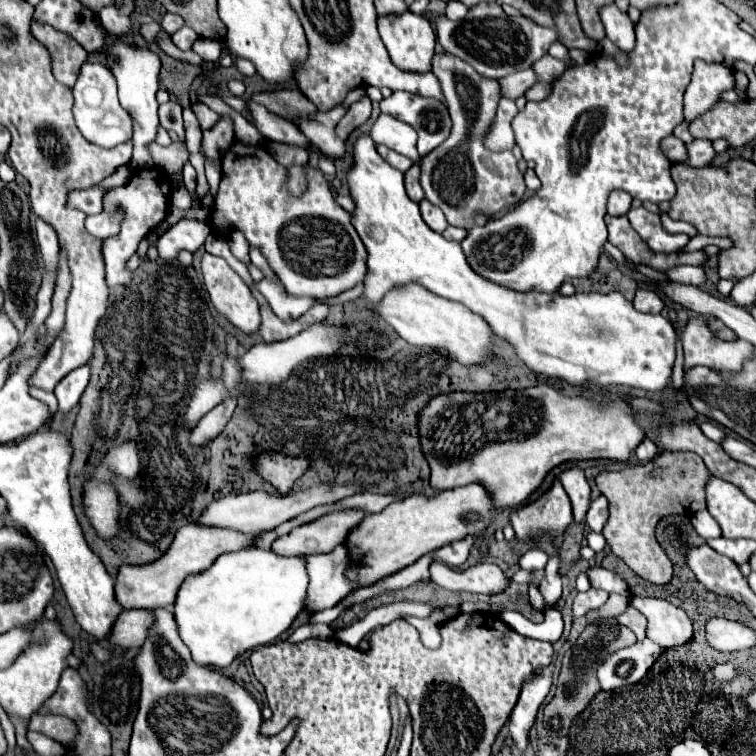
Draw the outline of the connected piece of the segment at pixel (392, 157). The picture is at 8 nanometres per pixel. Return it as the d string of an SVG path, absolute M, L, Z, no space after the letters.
M377 146L377 152L393 166L393 168L397 168L397 170L401 170L401 172L405 172L405 170L409 170L411 168L411 160L409 158L405 158L405 156L401 156L401 154L397 154L397 152L393 152L393 150L389 150L387 146Z

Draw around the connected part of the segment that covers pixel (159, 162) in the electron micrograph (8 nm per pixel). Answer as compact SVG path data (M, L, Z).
M151 144L151 156L155 166L163 168L169 176L177 174L183 170L183 166L189 162L189 150L185 148L185 144L171 144L167 148L161 148L159 144Z

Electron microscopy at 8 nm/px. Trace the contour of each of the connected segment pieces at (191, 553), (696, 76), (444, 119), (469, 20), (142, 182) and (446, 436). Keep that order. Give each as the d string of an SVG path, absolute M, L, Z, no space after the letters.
M189 522L177 530L171 548L157 562L151 562L145 566L127 566L127 564L121 566L115 580L117 602L123 608L147 608L147 610L173 606L177 592L187 576L207 570L215 562L215 558L221 554L251 548L253 540L255 536L245 536L231 528L213 528L213 526Z
M703 60L695 62L691 84L685 92L685 120L691 122L705 114L713 104L721 100L721 94L733 90L733 72L721 64L707 64Z
M393 92L389 98L381 100L381 112L407 122L417 132L417 150L421 156L427 156L431 150L435 150L451 132L447 106L433 98L413 96L409 92Z
M497 2L471 6L467 16L459 22L449 20L441 12L423 12L423 18L435 24L437 40L445 52L469 62L481 76L495 80L531 68L531 64L543 58L549 46L557 40L557 34L551 28L541 28L525 16L507 16Z
M159 168L139 170L125 186L111 188L105 194L105 198L103 198L105 210L115 210L117 206L121 206L127 214L123 224L121 224L121 232L117 236L107 238L103 244L103 256L105 256L105 266L107 266L107 286L109 288L115 288L117 284L129 284L131 282L133 272L127 268L127 260L137 250L139 242L163 222L163 218L169 210L169 204L171 204L171 180Z
M535 386L525 390L505 392L453 392L435 396L421 412L419 420L421 448L431 466L431 486L441 492L447 488L465 486L471 482L483 484L491 490L496 508L513 507L527 502L529 496L543 484L545 476L559 464L573 460L627 460L629 454L641 444L645 434L637 426L631 408L625 400L593 402L581 396L561 396L551 386Z

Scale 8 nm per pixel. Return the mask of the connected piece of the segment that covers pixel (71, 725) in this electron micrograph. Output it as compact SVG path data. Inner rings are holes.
M35 714L31 717L29 731L36 731L64 745L68 745L77 736L77 726L72 720L59 715Z

